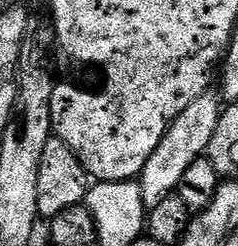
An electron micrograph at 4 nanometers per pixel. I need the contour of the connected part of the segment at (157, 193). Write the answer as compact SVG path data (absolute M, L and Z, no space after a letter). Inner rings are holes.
M205 92L201 98L194 100L194 104L190 104L190 108L183 110L172 121L170 128L164 134L164 139L158 144L158 148L154 148L154 156L150 156L150 160L146 160L142 172L138 175L142 188L142 200L148 210L158 208L158 204L162 200L166 200L166 196L177 193L186 168L190 168L190 164L194 164L194 160L207 155L208 145L214 136L214 128L218 128L221 113L221 99L215 93Z

